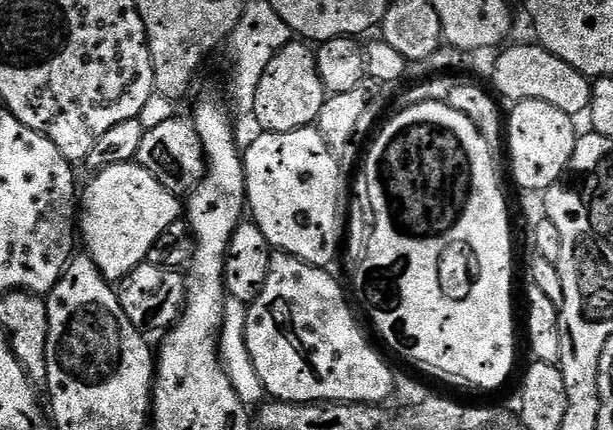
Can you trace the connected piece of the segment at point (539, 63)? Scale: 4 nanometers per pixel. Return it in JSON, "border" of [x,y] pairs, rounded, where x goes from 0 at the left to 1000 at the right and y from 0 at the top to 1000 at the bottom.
{"border":[[[825,105],[812,123],[811,147],[801,174],[806,200],[803,207],[819,230],[824,226],[830,242],[842,242],[853,233],[886,233],[892,242],[900,242],[904,251],[912,251],[912,260],[925,260],[936,270],[953,267],[961,253],[967,221],[964,184],[951,167],[931,158],[931,149],[912,140],[912,130],[905,130],[887,107],[868,105]]]}

